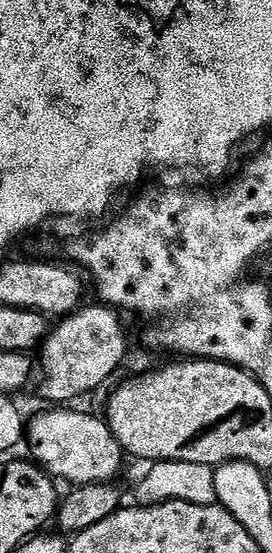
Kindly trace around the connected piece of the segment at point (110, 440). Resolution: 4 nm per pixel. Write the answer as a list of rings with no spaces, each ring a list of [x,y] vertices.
[[[43,408],[35,419],[30,419],[25,438],[31,441],[30,457],[52,478],[71,482],[72,487],[88,486],[98,482],[114,483],[125,455],[119,441],[102,417],[82,414],[79,408]]]

